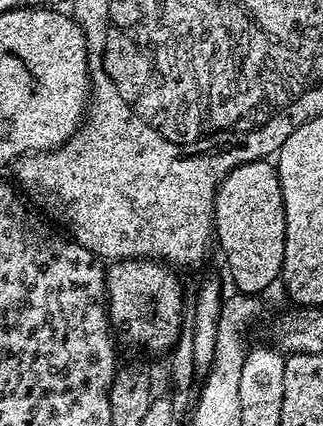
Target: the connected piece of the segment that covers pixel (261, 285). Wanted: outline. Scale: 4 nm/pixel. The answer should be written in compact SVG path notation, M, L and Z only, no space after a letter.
M269 160L244 163L219 183L214 193L213 236L226 256L237 292L262 295L273 281L281 278L286 238L284 195L278 170Z

